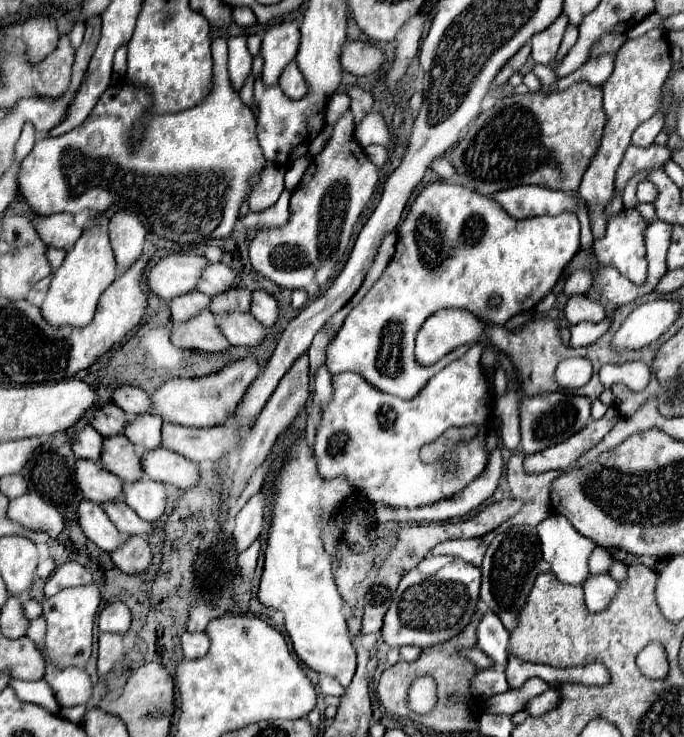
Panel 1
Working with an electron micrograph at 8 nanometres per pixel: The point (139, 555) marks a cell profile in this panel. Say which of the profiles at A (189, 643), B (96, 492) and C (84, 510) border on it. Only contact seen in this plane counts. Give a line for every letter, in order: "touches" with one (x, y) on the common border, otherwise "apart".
A: apart
B: apart
C: touches (119, 547)

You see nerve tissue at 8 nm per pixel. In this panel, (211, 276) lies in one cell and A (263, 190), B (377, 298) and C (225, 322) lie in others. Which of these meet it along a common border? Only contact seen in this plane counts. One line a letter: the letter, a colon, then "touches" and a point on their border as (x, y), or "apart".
A: apart
B: apart
C: apart

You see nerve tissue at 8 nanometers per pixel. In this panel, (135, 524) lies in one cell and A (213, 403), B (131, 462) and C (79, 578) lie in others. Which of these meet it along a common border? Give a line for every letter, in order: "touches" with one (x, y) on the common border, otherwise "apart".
A: apart
B: apart
C: apart

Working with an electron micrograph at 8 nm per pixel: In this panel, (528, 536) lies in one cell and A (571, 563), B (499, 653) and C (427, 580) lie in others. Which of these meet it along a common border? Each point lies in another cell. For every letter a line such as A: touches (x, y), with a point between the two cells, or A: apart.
A: touches (539, 541)
B: touches (499, 620)
C: touches (480, 584)

